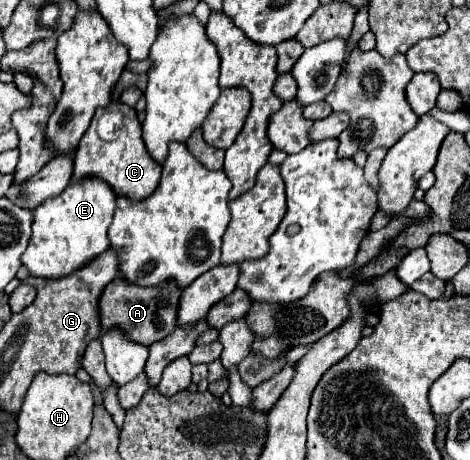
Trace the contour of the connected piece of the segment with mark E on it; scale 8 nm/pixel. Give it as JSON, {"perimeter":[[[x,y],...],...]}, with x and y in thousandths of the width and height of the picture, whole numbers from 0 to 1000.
{"perimeter":[[[174,391],[174,400],[149,396],[128,426],[85,443],[72,457],[64,530],[47,552],[47,570],[64,600],[119,609],[191,574],[200,557],[234,539],[230,491],[238,487],[243,457],[247,426],[213,391]]]}

